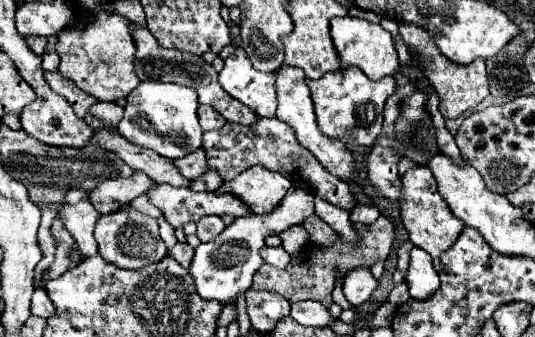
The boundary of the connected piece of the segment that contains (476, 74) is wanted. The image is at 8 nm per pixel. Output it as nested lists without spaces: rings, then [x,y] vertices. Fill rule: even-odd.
[[[399,21],[399,33],[405,39],[409,51],[417,53],[419,63],[423,65],[423,69],[427,69],[429,85],[439,95],[439,111],[445,119],[457,119],[463,111],[477,107],[489,95],[485,59],[475,59],[471,65],[457,65],[447,57],[443,57],[443,53],[437,49],[435,41],[429,37],[429,33],[423,27],[411,25],[409,21]]]

